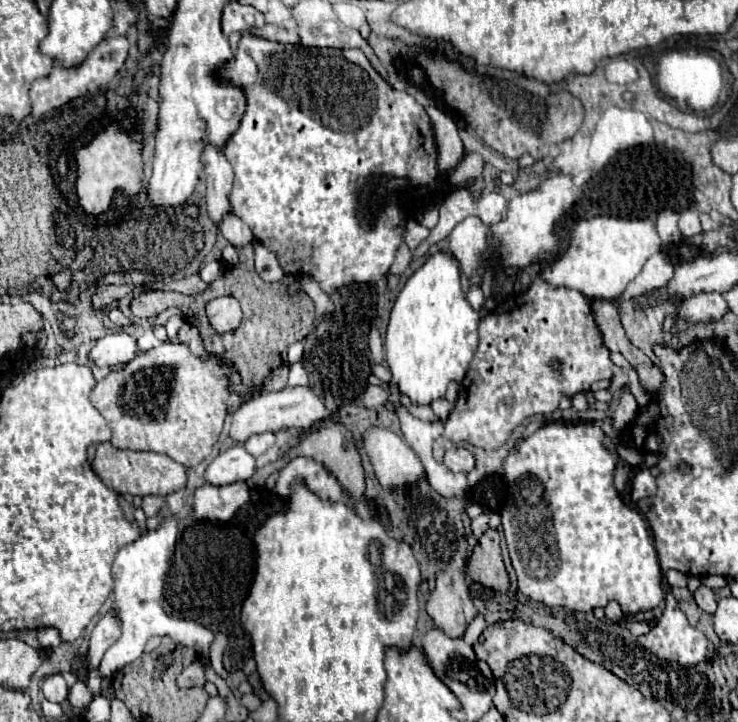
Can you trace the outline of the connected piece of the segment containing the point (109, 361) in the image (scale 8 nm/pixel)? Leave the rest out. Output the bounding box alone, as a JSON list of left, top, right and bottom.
[91,332,139,366]

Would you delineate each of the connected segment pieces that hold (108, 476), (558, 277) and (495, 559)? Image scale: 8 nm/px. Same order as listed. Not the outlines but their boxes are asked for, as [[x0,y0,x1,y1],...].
[[93,442,187,496],[541,216,661,300],[467,530,509,592]]

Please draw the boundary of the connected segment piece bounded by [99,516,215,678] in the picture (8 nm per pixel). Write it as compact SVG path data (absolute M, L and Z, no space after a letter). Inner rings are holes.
M175 516L163 518L155 530L147 530L133 544L127 544L125 548L121 548L115 556L115 562L113 562L115 606L117 606L117 612L121 618L123 634L105 652L105 656L99 664L101 674L107 678L115 676L115 672L121 670L125 664L137 660L143 654L143 646L151 636L171 636L177 644L193 648L197 652L197 656L201 656L201 658L209 656L209 648L215 640L215 634L197 622L181 622L177 618L167 616L161 606L163 584L165 584L165 576L169 572L171 556L175 550L177 524L179 524L179 520Z

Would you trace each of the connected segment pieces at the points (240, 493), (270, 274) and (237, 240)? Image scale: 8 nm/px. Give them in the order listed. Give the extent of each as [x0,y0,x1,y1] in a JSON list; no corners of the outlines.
[[193,482,249,520],[255,244,283,282],[217,214,253,248]]

